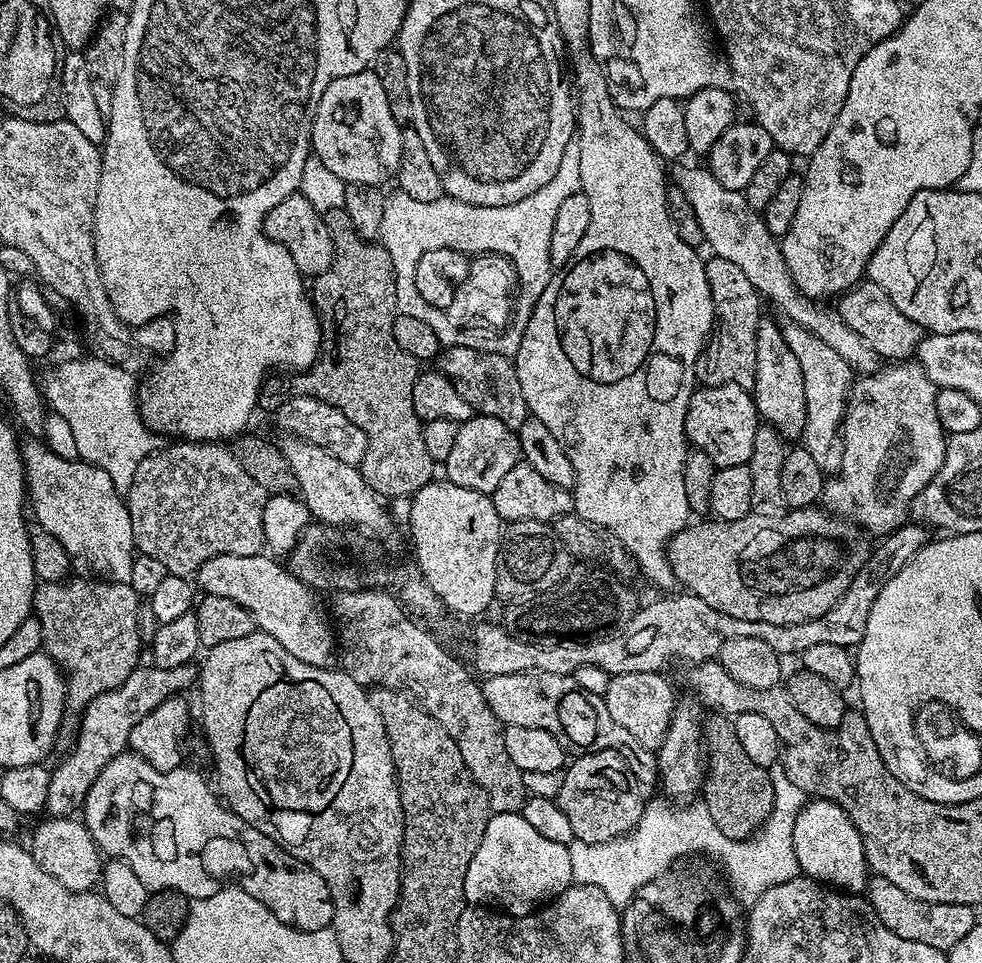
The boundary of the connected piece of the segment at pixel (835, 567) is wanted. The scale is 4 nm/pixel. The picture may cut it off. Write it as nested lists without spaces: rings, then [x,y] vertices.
[[[820,506],[810,508],[788,508],[779,514],[771,511],[753,510],[748,516],[738,518],[737,521],[709,518],[701,524],[689,523],[681,532],[674,534],[667,543],[667,556],[671,570],[674,573],[681,589],[702,598],[703,602],[709,603],[716,610],[726,615],[732,615],[736,619],[746,619],[748,622],[768,622],[778,624],[806,623],[808,620],[816,619],[826,614],[831,607],[834,607],[839,599],[846,594],[847,588],[853,582],[856,575],[868,563],[870,557],[869,537],[857,525],[851,524],[849,520],[842,520],[839,516],[825,510]]]

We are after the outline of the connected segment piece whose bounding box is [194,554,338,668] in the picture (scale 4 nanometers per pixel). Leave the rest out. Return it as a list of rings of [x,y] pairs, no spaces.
[[[222,554],[210,558],[196,573],[194,580],[201,593],[221,596],[238,602],[252,615],[259,631],[270,634],[274,642],[282,642],[294,658],[310,666],[331,668],[338,660],[338,637],[327,607],[320,605],[315,591],[288,571],[279,559],[268,554]]]

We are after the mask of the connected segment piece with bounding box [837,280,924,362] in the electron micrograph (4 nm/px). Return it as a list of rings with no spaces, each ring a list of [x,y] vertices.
[[[861,281],[856,287],[843,293],[837,303],[839,319],[863,338],[877,357],[882,356],[888,362],[904,362],[915,355],[924,337],[923,329],[886,299],[884,292],[875,283]]]

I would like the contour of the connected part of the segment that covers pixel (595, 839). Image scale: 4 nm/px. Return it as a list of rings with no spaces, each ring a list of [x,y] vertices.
[[[591,752],[585,756],[576,756],[573,761],[564,772],[558,803],[566,818],[570,818],[570,826],[574,826],[576,839],[591,844],[608,844],[611,840],[628,835],[642,818],[646,803],[646,796],[640,793],[642,785],[628,768],[628,763],[617,752]]]

